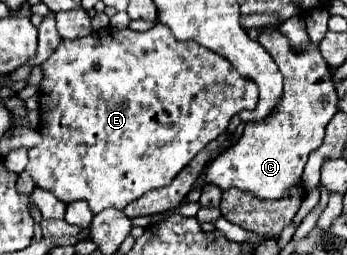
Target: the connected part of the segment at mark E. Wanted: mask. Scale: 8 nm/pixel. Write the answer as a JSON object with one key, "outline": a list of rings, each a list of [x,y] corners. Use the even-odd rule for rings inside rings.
{"outline":[[[157,22],[146,32],[134,32],[130,28],[118,30],[118,28],[102,28],[92,32],[90,36],[78,38],[78,40],[60,40],[58,48],[50,54],[50,58],[42,64],[42,82],[40,82],[40,92],[38,92],[38,102],[40,102],[40,134],[42,134],[42,144],[34,146],[28,150],[28,166],[26,172],[34,178],[36,186],[42,190],[52,192],[58,200],[62,202],[76,202],[76,200],[86,200],[90,210],[94,214],[106,210],[106,208],[116,208],[122,210],[130,202],[138,200],[146,192],[154,188],[162,188],[170,184],[176,174],[212,140],[216,140],[228,126],[230,118],[236,116],[242,110],[252,110],[258,102],[258,88],[252,84],[248,78],[242,78],[226,58],[214,54],[212,50],[206,50],[198,46],[196,42],[178,42],[170,28],[166,28],[161,22]]]}

